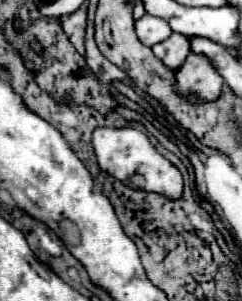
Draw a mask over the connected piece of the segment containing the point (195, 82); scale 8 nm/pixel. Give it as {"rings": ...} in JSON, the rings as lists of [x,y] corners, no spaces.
{"rings":[[[190,54],[174,72],[174,92],[182,98],[214,102],[222,92],[222,76],[214,72],[206,56]]]}

